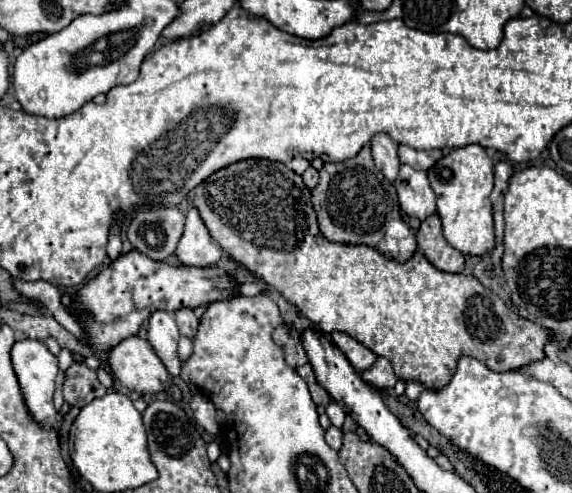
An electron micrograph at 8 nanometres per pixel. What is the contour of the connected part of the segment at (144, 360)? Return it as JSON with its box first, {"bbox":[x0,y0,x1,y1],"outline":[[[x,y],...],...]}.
{"bbox":[109,335,169,395],"outline":[[[131,335],[115,345],[109,353],[109,369],[127,389],[141,395],[155,395],[163,391],[169,373],[163,361],[153,353],[147,339]]]}

